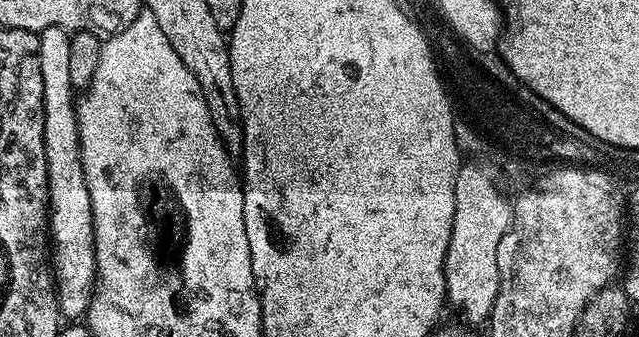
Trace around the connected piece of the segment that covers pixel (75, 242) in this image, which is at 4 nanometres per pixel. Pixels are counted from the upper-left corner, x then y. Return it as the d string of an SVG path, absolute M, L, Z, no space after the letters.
M47 28L39 35L39 72L43 72L43 144L47 156L49 181L49 232L51 273L57 292L57 309L65 320L77 320L86 313L97 280L97 261L93 247L93 217L87 180L83 176L75 87L69 71L70 31Z

